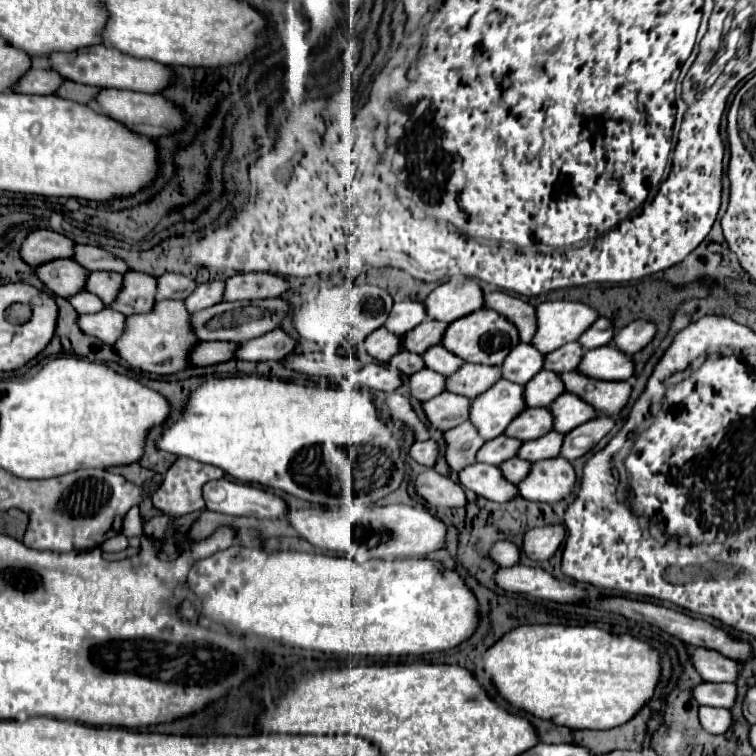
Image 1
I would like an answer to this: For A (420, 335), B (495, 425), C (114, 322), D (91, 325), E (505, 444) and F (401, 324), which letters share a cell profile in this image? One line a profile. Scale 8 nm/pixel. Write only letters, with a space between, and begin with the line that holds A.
A
B
C D
E
F

